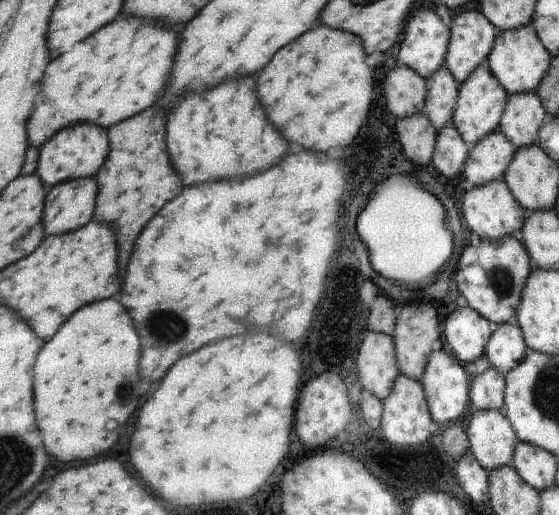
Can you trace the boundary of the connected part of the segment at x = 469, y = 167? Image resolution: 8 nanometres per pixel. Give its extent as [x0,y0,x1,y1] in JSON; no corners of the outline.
[460,131,515,187]

